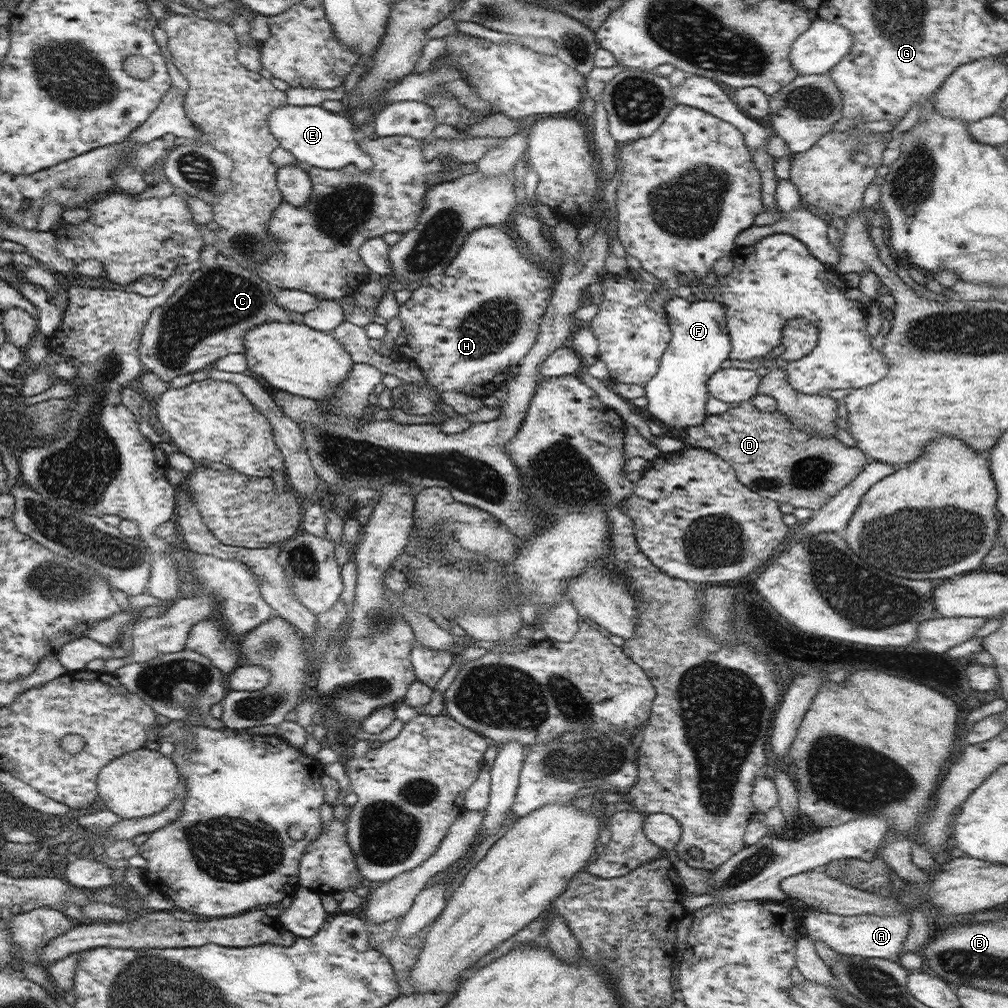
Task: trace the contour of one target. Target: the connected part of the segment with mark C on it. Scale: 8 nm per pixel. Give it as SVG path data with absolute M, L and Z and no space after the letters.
M204 245L199 255L202 266L164 304L152 310L142 328L140 361L145 371L152 371L166 382L180 374L208 369L227 354L244 353L246 332L260 324L297 319L294 312L276 303L275 288L238 263L232 267L218 266L218 255L214 245Z

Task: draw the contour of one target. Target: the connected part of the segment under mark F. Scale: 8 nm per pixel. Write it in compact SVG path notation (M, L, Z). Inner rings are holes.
M702 294L699 300L691 302L681 298L680 295L666 301L665 309L669 326L672 328L672 338L662 355L656 375L643 386L646 391L644 396L648 398L646 410L653 420L658 420L672 429L680 430L681 427L702 426L702 422L708 415L706 414L707 397L710 395L707 389L708 379L724 366L722 362L729 358L731 351L724 306L717 297Z

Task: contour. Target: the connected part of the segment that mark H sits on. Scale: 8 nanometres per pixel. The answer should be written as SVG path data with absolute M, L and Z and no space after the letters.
M499 225L494 226L482 226L474 232L468 234L466 242L462 244L462 248L458 250L455 258L446 267L446 270L439 277L433 277L424 279L419 288L412 291L412 295L406 303L402 303L399 308L399 318L402 321L402 330L396 340L392 344L392 350L396 351L400 358L403 360L410 360L416 362L416 366L422 370L426 382L430 384L422 385L418 392L407 391L405 402L401 402L401 406L408 414L417 414L418 416L430 416L435 412L442 412L442 396L440 392L446 392L448 390L454 390L462 392L462 394L468 394L472 397L484 397L492 395L496 390L500 390L507 381L512 377L512 368L519 366L522 358L530 352L530 349L536 344L536 340L539 334L539 322L543 318L543 314L547 309L550 296L552 296L554 285L557 283L556 277L554 277L546 268L543 268L540 264L540 260L537 260L530 252L528 252L519 240L514 240L512 236L508 236L502 228L498 228Z

